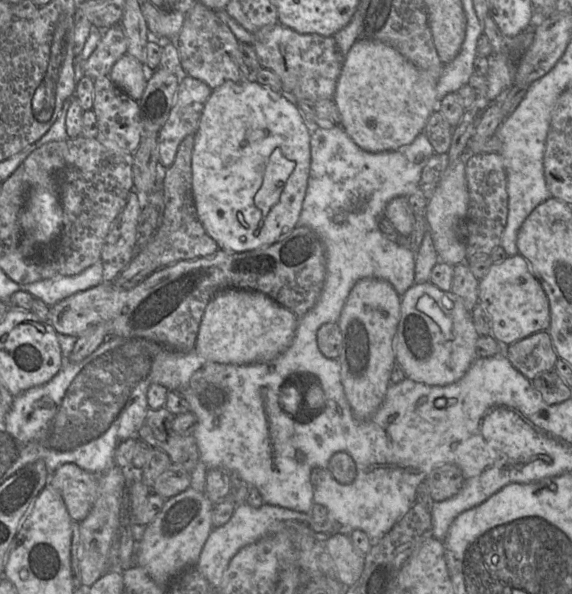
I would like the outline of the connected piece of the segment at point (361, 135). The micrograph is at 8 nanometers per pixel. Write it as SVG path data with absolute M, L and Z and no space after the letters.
M358 40L345 56L333 96L341 117L341 127L364 151L379 153L399 150L423 133L431 114L438 111L437 83L391 46L375 40Z

